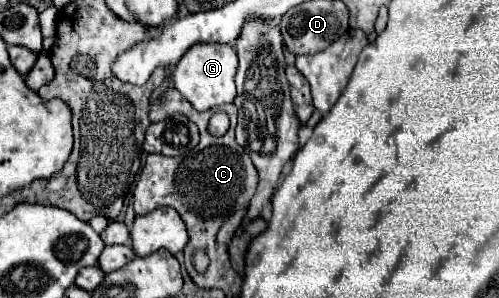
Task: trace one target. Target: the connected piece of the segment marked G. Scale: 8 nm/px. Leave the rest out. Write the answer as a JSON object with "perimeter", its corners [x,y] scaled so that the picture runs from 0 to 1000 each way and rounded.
{"perimeter":[[[389,144],[369,191],[357,205],[349,238],[349,292],[389,352],[393,372],[413,372],[465,346],[473,326],[469,252],[477,225],[477,191],[465,151],[457,144]]]}

